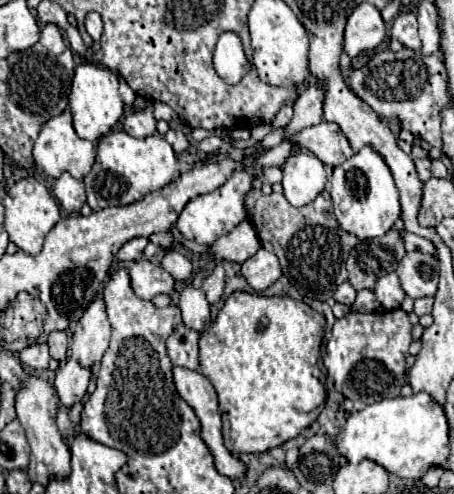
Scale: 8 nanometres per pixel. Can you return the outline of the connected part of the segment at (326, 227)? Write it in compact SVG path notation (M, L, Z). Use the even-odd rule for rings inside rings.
M252 188L246 198L244 206L248 210L248 216L256 228L256 234L262 242L262 248L268 246L274 250L274 254L280 260L284 276L290 278L290 284L308 298L316 298L322 302L328 302L336 288L346 282L346 258L356 246L358 238L354 234L348 234L342 230L342 226L336 222L330 194L324 190L318 194L314 202L302 208L294 208L288 204L284 194L262 194L260 190Z

